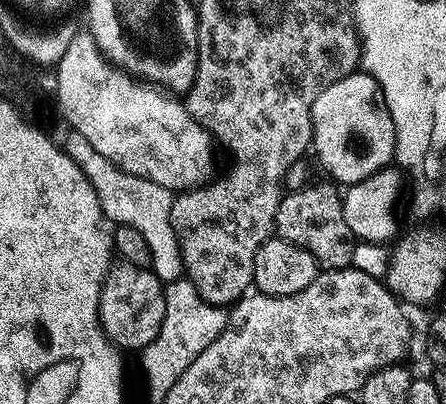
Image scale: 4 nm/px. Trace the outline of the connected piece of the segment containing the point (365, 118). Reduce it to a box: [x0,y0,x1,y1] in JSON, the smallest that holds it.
[311,71,397,187]

